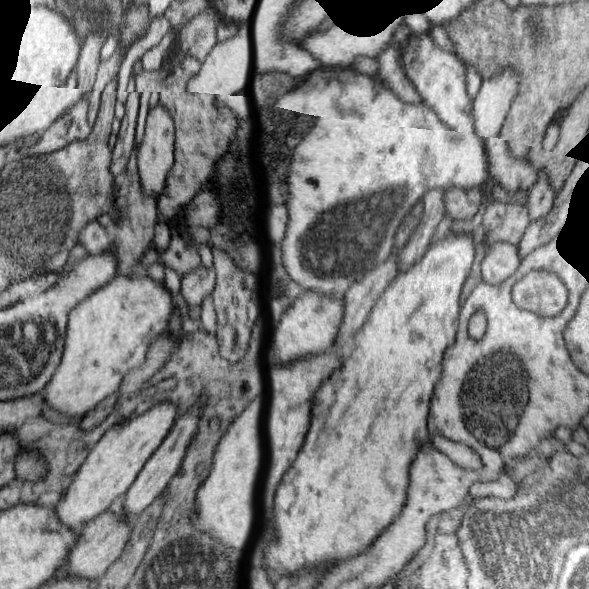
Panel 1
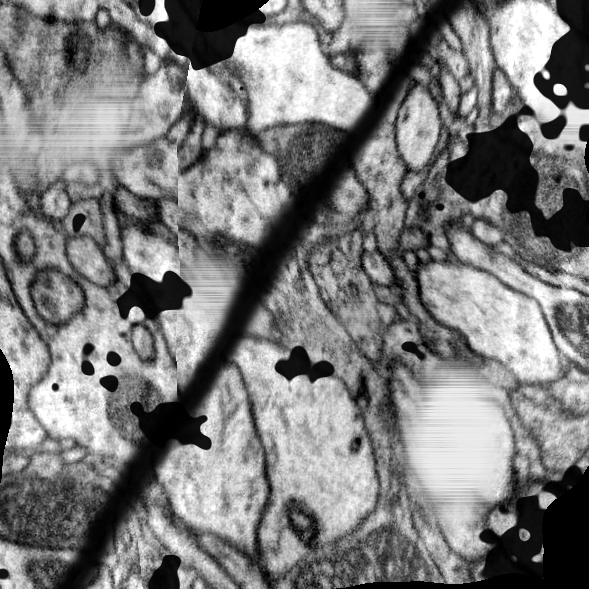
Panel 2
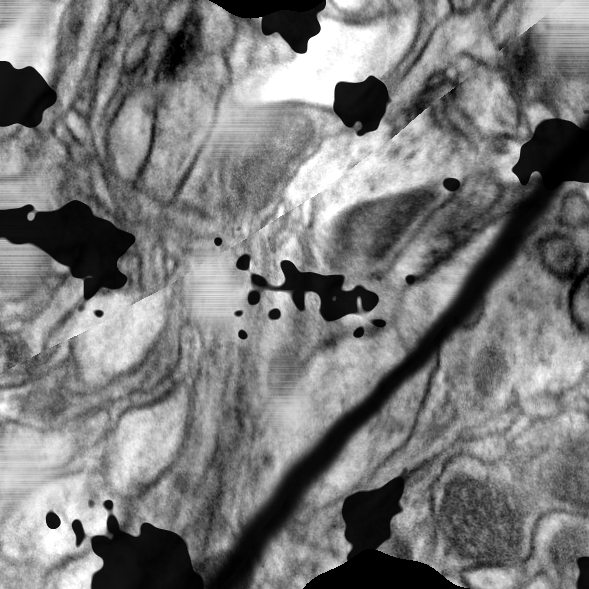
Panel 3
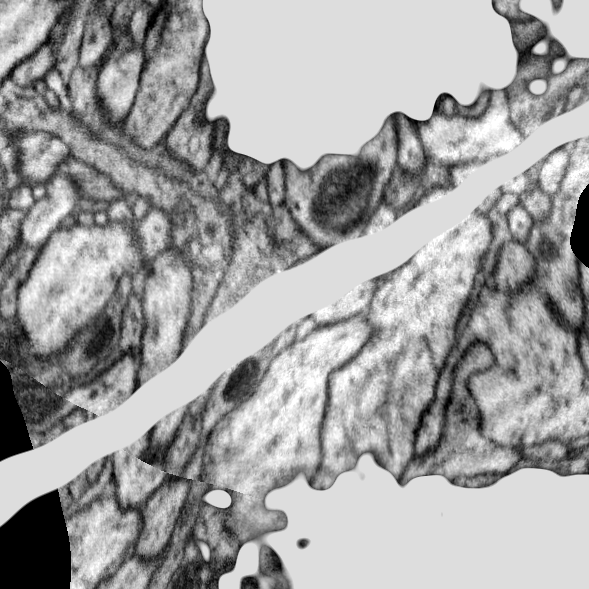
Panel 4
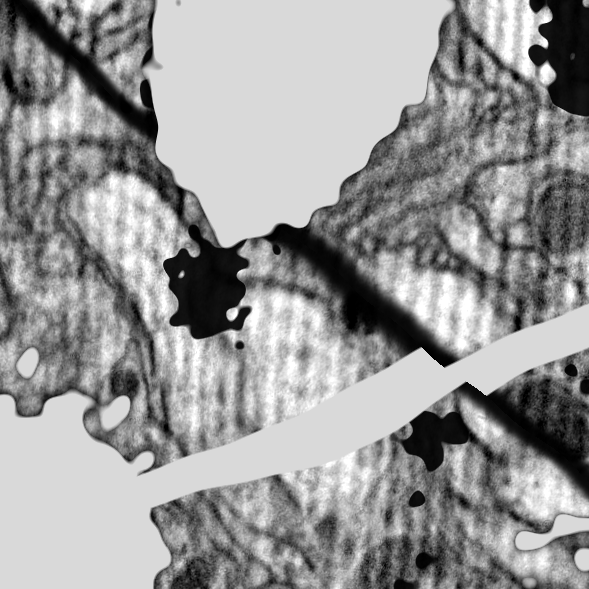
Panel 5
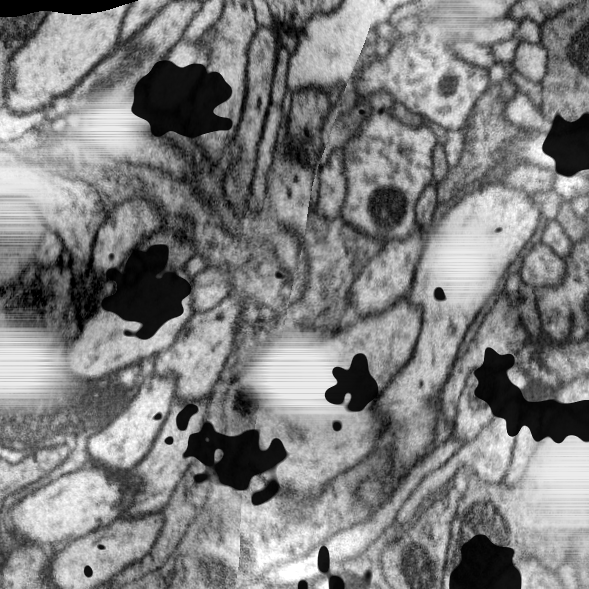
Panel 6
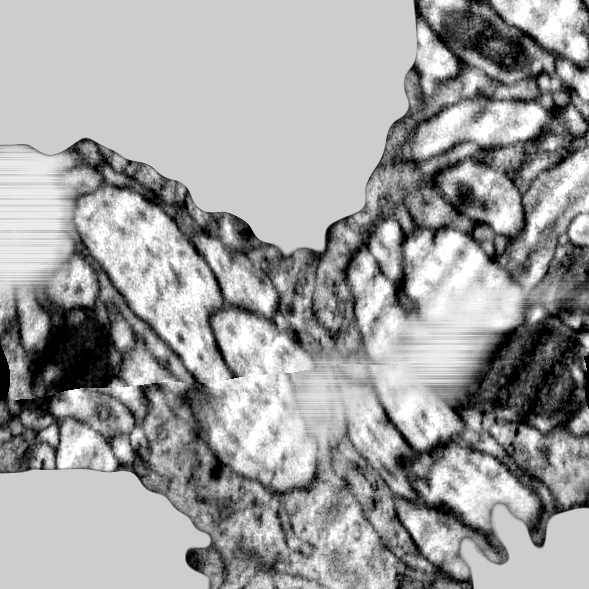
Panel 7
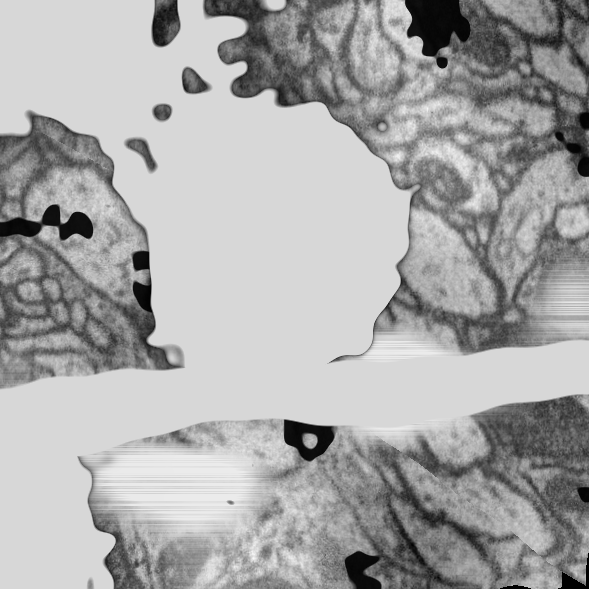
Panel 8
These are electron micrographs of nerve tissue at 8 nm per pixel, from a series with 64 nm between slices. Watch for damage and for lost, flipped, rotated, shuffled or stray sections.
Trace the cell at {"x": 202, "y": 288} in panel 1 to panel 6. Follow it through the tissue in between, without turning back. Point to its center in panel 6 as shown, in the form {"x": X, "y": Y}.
{"x": 212, "y": 286}

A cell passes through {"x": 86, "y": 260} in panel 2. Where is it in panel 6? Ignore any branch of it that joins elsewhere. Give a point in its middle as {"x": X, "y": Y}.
{"x": 541, "y": 267}

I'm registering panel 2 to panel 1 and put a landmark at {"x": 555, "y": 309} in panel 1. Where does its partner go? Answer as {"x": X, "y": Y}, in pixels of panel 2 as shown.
{"x": 45, "y": 307}

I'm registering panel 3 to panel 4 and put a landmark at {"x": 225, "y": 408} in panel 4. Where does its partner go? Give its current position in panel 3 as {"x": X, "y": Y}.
{"x": 274, "y": 401}

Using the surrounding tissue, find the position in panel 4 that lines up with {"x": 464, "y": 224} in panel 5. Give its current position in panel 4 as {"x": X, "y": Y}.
{"x": 67, "y": 186}

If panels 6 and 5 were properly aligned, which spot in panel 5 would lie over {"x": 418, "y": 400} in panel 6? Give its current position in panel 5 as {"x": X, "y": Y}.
{"x": 188, "y": 374}

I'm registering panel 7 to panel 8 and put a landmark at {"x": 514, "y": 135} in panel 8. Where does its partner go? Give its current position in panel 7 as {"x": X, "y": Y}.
{"x": 536, "y": 146}

